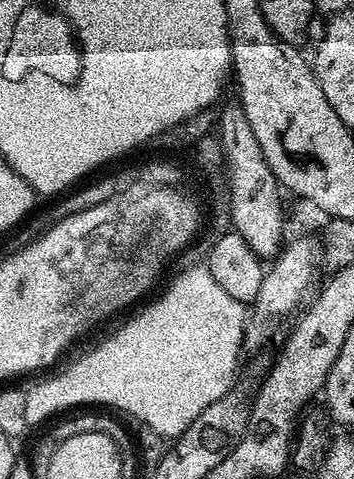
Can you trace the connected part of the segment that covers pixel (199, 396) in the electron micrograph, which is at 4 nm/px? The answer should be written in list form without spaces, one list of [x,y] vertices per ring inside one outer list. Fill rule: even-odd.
[[[206,265],[191,266],[188,270],[183,270],[171,283],[167,286],[167,291],[160,296],[156,302],[151,302],[144,308],[140,314],[135,314],[116,334],[111,334],[104,340],[100,346],[92,348],[88,354],[83,354],[68,370],[63,370],[60,374],[55,374],[52,378],[47,378],[44,382],[39,382],[35,387],[26,391],[27,396],[27,425],[35,428],[38,422],[43,422],[47,418],[47,414],[55,414],[58,410],[67,410],[70,406],[79,406],[75,408],[83,408],[86,402],[100,402],[103,406],[116,406],[119,410],[124,410],[127,414],[132,414],[139,422],[144,422],[149,429],[155,434],[160,434],[163,438],[174,440],[180,434],[185,432],[185,428],[189,428],[189,424],[193,424],[193,420],[199,418],[201,412],[205,412],[205,408],[209,408],[209,404],[213,404],[217,400],[221,400],[221,396],[233,389],[231,382],[235,378],[235,365],[239,362],[239,349],[242,351],[245,346],[245,331],[249,325],[249,314],[245,311],[244,303],[233,300],[233,296],[227,295],[221,284],[217,284],[217,280],[213,280],[213,276],[207,271]]]

